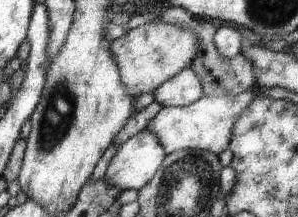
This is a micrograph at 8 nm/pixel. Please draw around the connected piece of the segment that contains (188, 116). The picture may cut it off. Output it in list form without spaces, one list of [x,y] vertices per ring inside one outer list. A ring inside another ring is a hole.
[[[247,90],[235,97],[223,94],[215,97],[204,95],[201,99],[183,107],[165,106],[154,115],[147,129],[158,136],[159,143],[166,148],[166,155],[182,149],[211,151],[219,155],[229,147],[235,122],[241,117],[242,111],[261,95],[259,90]]]

